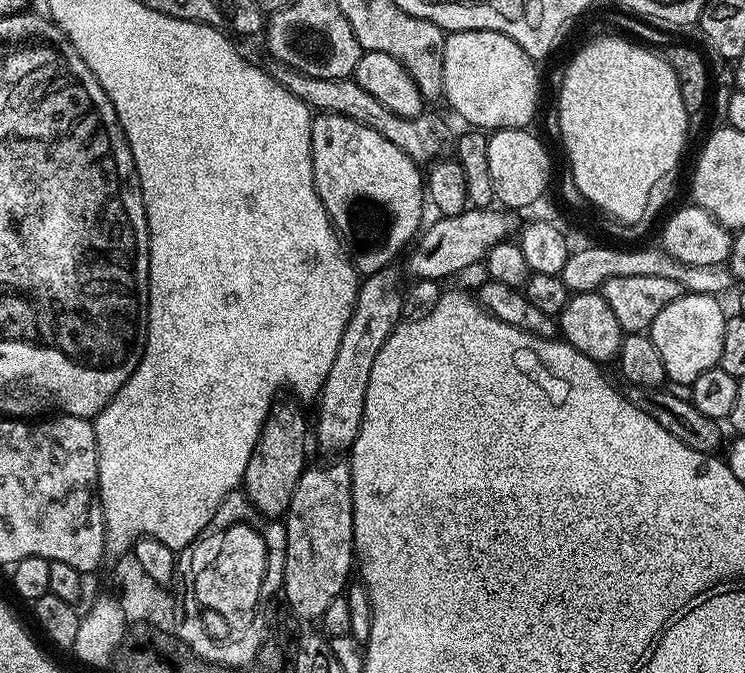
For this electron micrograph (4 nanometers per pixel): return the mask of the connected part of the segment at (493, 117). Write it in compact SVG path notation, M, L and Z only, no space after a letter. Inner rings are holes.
M494 30L450 32L444 38L443 99L476 130L528 128L540 104L537 61L506 34Z

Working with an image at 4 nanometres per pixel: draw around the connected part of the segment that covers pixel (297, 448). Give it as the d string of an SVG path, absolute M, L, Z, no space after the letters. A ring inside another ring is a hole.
M281 399L272 405L268 420L262 426L258 442L252 451L246 474L242 481L242 491L248 497L253 509L264 518L280 518L285 515L292 501L296 484L304 473L310 448L310 420L295 404L297 401Z

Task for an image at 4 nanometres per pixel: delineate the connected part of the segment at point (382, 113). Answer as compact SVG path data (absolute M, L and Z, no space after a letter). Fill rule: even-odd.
M273 63L270 68L272 75L280 85L290 94L294 94L309 108L317 113L333 112L339 116L350 118L362 126L370 126L370 130L378 130L382 138L394 142L402 154L406 154L417 164L430 164L437 161L443 154L449 153L455 145L455 131L452 132L449 124L438 114L425 111L414 118L406 118L394 114L392 110L386 110L382 102L366 94L362 86L354 78L314 78L302 74L293 68L287 68L284 64ZM448 151L448 152L446 152Z

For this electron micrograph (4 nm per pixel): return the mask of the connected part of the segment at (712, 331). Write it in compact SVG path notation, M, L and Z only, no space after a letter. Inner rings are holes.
M682 294L658 318L654 318L650 335L654 346L658 346L658 354L662 354L664 375L676 384L691 386L698 374L706 374L706 370L717 367L722 354L722 334L726 311L715 296Z

